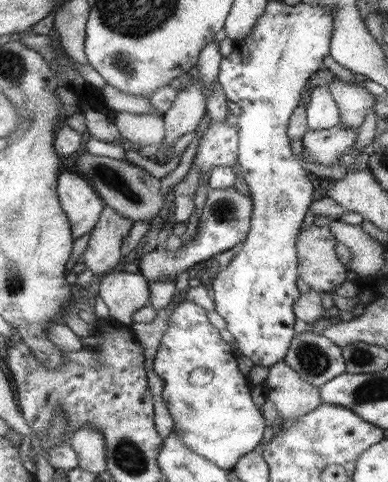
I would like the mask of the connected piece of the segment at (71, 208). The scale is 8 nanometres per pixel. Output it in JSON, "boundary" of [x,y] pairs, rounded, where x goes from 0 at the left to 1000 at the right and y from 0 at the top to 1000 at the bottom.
{"boundary":[[[165,351],[149,361],[144,407],[165,440],[188,496],[235,481],[265,429],[245,392],[193,355]]]}

